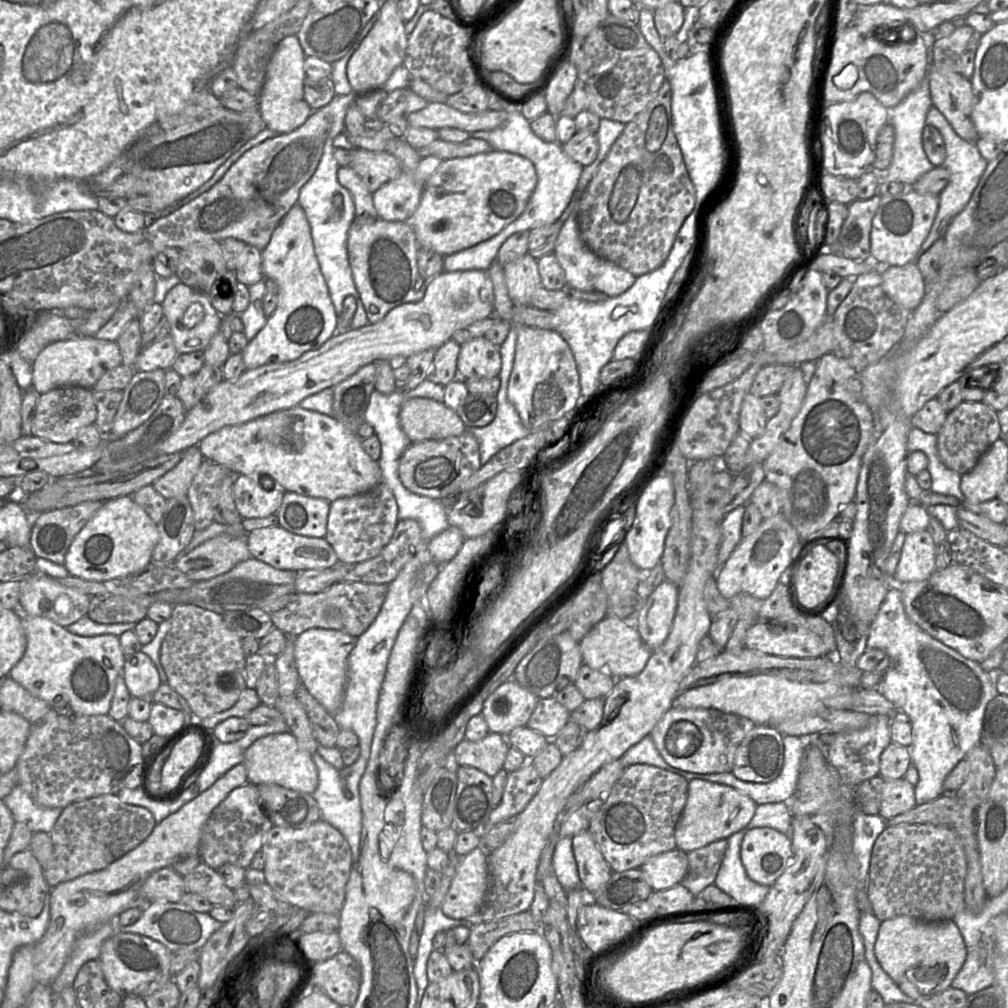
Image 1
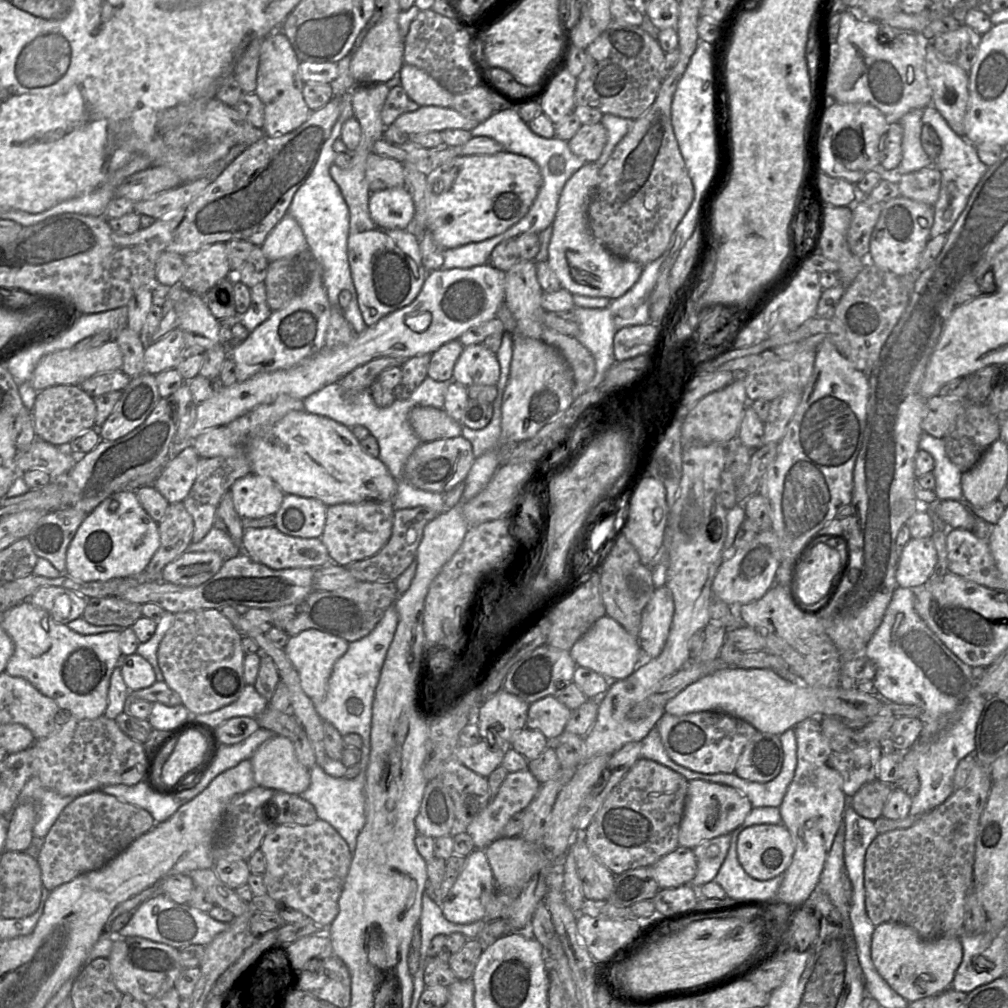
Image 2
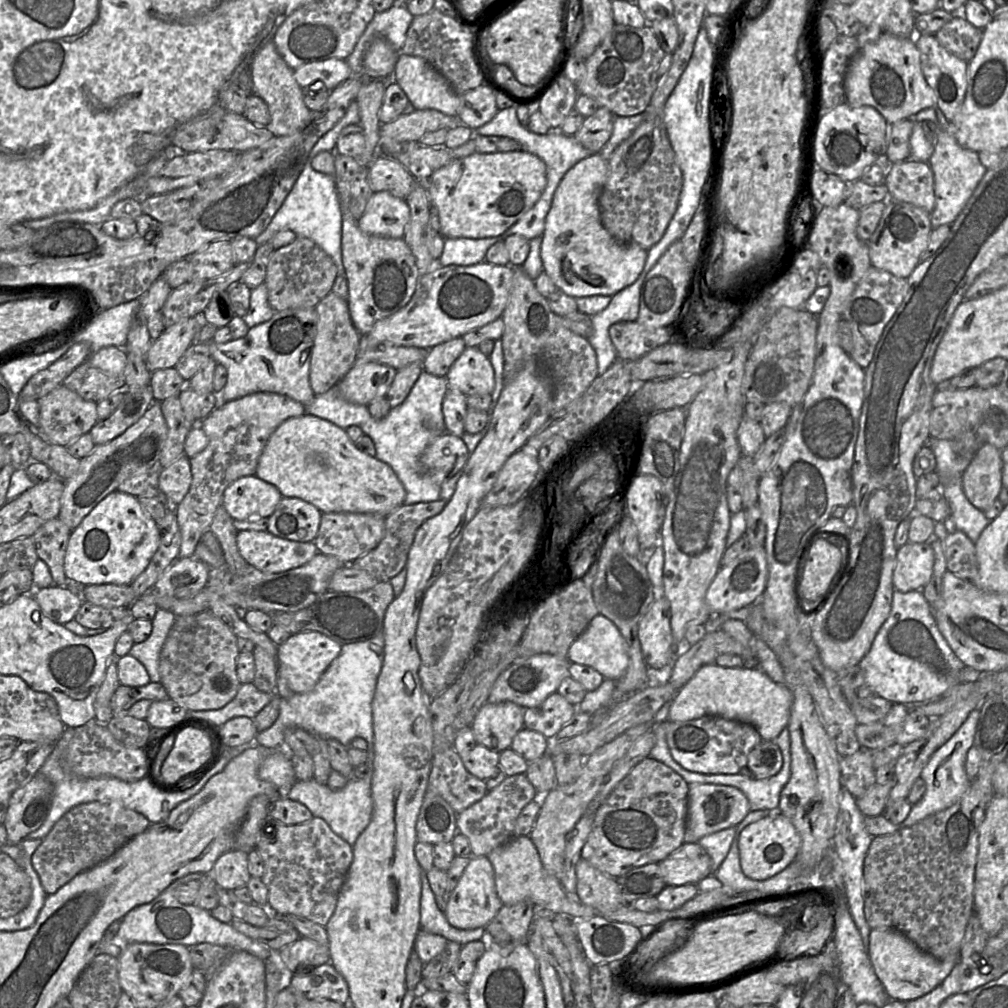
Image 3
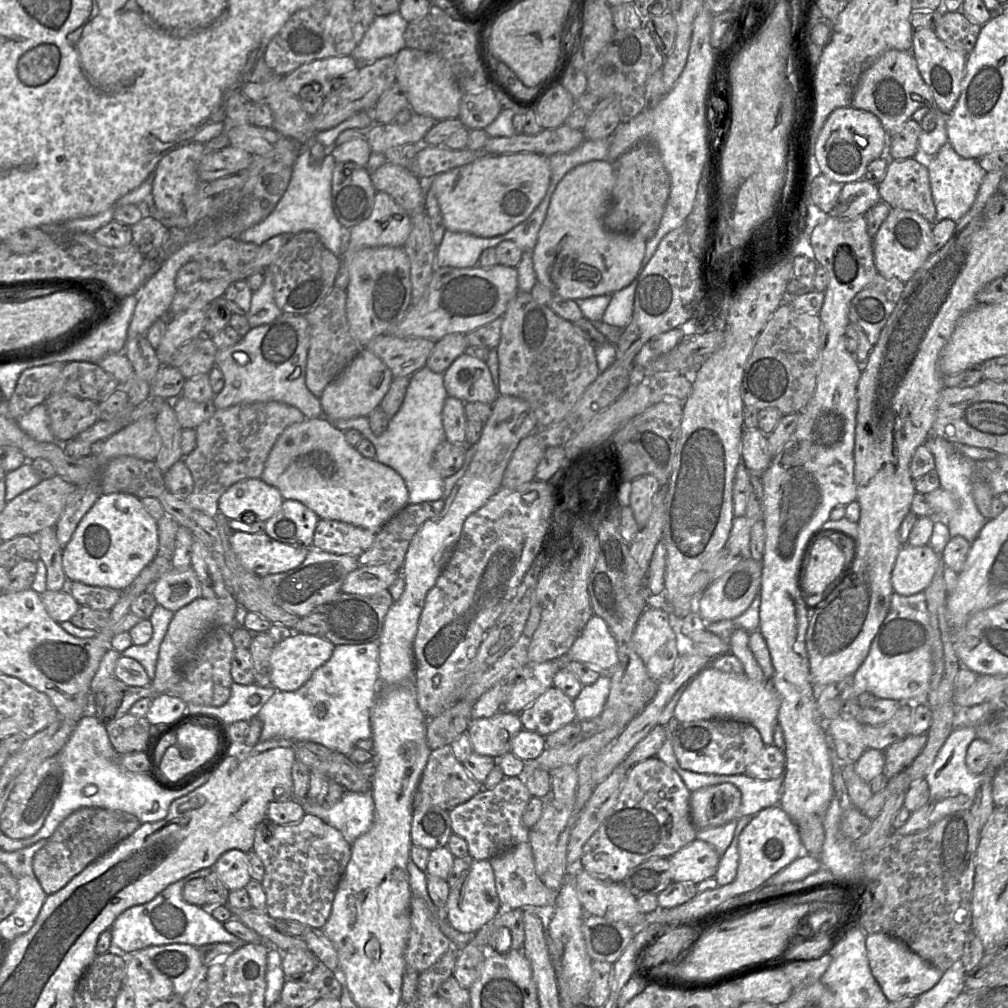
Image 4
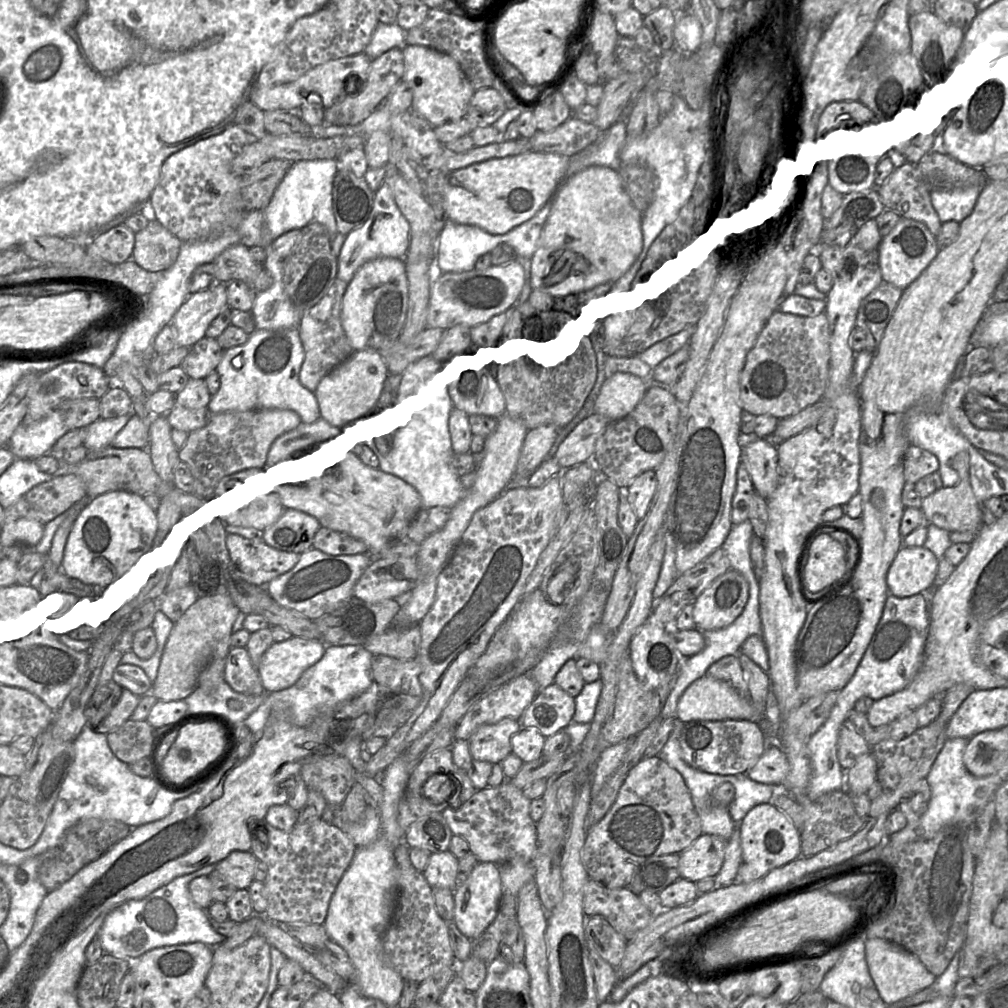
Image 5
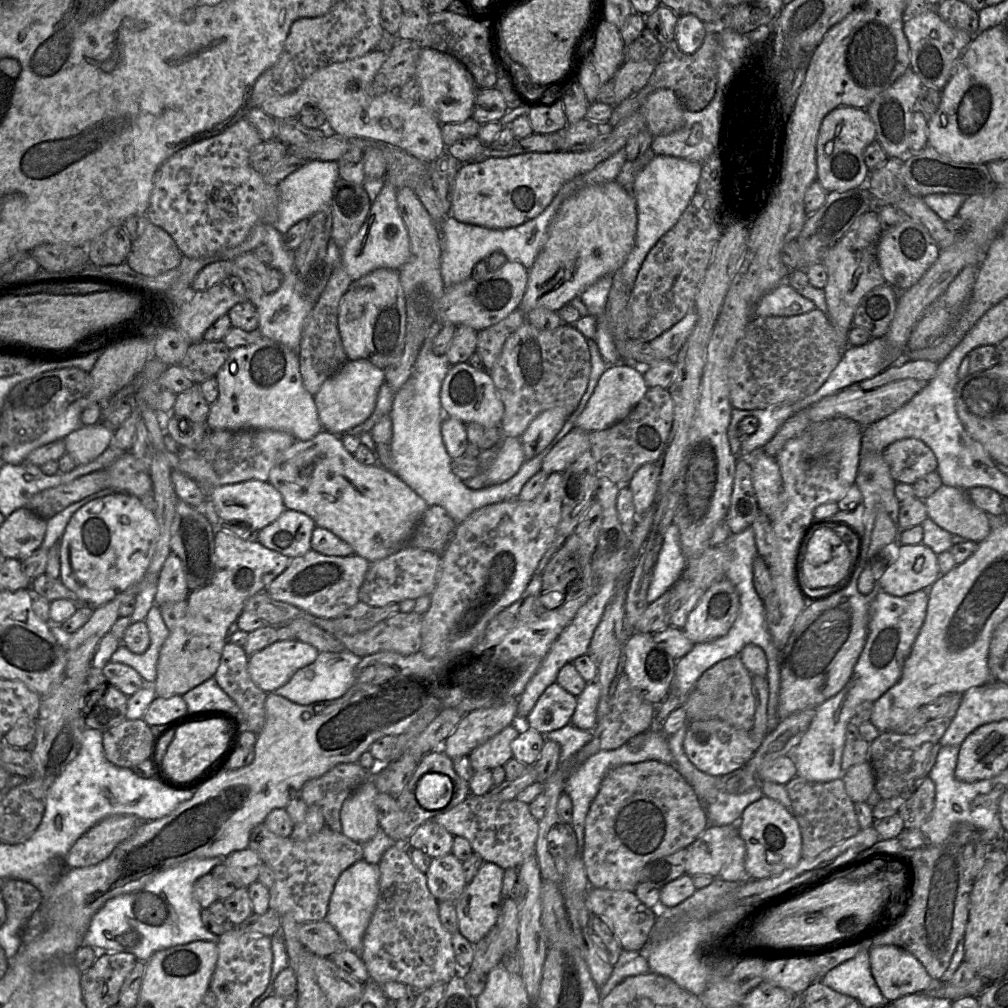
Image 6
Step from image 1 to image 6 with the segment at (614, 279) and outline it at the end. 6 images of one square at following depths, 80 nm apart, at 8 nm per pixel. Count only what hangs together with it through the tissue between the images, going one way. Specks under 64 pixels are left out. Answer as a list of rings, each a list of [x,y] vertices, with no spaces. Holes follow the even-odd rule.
[[[616,180],[579,188],[558,208],[549,227],[547,242],[529,269],[527,288],[519,308],[525,315],[540,307],[558,312],[591,284],[605,275],[614,274],[624,265],[635,245],[636,231],[637,206],[630,190]]]

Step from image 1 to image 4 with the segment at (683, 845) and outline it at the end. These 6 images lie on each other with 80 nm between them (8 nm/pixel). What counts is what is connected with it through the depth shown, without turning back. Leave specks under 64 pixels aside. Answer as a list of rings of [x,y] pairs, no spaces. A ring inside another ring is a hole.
[[[731,783],[690,792],[690,815],[697,830],[722,826],[739,818],[741,792]]]

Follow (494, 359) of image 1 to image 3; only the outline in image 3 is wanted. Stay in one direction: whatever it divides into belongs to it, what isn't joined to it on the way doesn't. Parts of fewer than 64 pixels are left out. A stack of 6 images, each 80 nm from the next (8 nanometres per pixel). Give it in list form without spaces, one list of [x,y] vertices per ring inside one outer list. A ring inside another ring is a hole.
[[[466,347],[450,367],[446,375],[448,389],[455,389],[464,395],[491,394],[495,386],[494,370],[489,360],[477,347]]]

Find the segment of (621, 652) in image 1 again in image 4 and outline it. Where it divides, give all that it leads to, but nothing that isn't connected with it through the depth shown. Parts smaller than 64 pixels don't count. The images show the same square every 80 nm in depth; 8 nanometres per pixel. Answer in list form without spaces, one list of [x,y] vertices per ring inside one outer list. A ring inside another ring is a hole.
[[[593,615],[566,654],[568,661],[592,664],[609,673],[618,662],[617,645],[607,623]]]

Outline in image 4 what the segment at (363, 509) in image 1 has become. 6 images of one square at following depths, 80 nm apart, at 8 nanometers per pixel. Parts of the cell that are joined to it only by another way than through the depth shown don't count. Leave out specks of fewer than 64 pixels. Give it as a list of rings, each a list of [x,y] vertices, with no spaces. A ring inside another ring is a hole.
[[[319,519],[313,547],[338,555],[359,556],[374,543],[376,533],[338,520]]]

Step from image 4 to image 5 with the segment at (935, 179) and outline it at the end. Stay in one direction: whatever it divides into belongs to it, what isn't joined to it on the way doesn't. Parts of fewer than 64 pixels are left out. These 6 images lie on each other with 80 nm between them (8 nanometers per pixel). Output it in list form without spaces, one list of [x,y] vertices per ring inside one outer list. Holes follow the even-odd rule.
[[[971,186],[952,190],[931,189],[929,198],[941,223],[950,220],[960,223],[973,211],[982,188]]]

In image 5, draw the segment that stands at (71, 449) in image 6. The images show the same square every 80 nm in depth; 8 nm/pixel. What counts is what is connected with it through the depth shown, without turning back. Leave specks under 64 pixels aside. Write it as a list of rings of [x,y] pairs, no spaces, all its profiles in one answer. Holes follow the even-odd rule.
[[[130,411],[124,416],[110,420],[99,418],[86,427],[86,437],[83,446],[88,452],[100,451],[109,447],[116,435],[125,427],[132,416],[133,413]]]

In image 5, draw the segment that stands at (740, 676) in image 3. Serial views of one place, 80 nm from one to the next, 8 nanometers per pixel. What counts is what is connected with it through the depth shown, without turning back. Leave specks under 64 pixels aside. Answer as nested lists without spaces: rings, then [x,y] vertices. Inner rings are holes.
[[[707,675],[694,681],[680,697],[676,718],[684,723],[699,720],[751,720],[760,724],[763,712],[759,712],[748,697],[742,696],[727,682],[714,679]]]

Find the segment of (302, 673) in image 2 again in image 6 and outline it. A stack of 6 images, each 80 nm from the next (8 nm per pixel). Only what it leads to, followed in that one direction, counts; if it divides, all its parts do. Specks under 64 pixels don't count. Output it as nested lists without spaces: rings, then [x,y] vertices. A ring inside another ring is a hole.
[[[278,640],[248,658],[252,681],[266,693],[285,685],[301,668],[313,663],[319,651],[314,646],[295,640]]]

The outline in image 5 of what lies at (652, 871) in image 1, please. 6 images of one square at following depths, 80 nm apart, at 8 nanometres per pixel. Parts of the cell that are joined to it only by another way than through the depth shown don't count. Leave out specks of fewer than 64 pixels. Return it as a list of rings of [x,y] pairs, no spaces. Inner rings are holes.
[[[701,834],[692,845],[680,854],[679,873],[680,877],[694,883],[706,877],[716,877],[724,862],[727,841],[710,834]]]

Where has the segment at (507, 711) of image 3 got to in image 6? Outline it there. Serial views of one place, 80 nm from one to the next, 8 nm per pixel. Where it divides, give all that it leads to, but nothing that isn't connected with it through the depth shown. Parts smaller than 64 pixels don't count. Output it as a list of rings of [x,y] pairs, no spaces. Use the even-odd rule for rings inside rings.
[[[509,725],[473,750],[469,755],[473,770],[493,770],[498,766],[504,766],[513,757],[511,744],[520,731],[519,726]]]

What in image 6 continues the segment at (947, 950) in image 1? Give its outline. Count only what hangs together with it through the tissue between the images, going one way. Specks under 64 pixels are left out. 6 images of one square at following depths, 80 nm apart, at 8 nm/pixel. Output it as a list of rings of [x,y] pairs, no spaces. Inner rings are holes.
[[[893,945],[870,948],[869,960],[872,976],[889,1002],[923,992],[933,981],[916,957]]]

